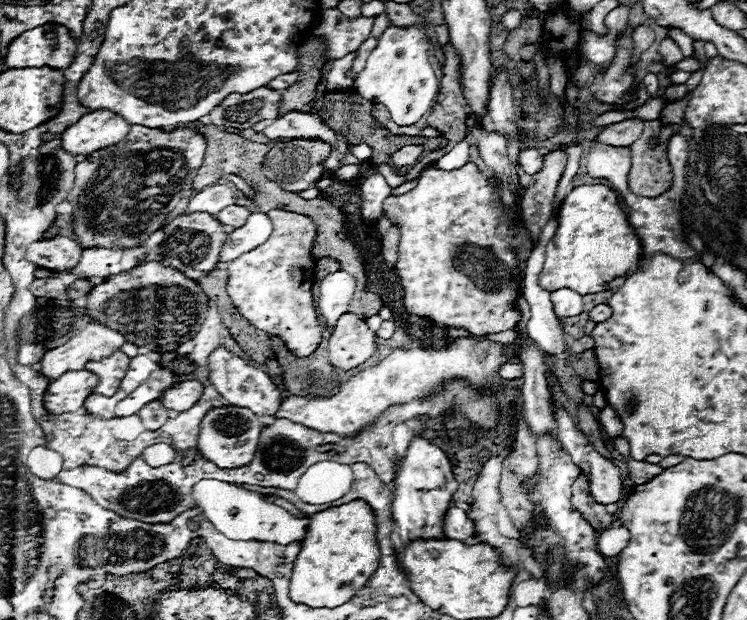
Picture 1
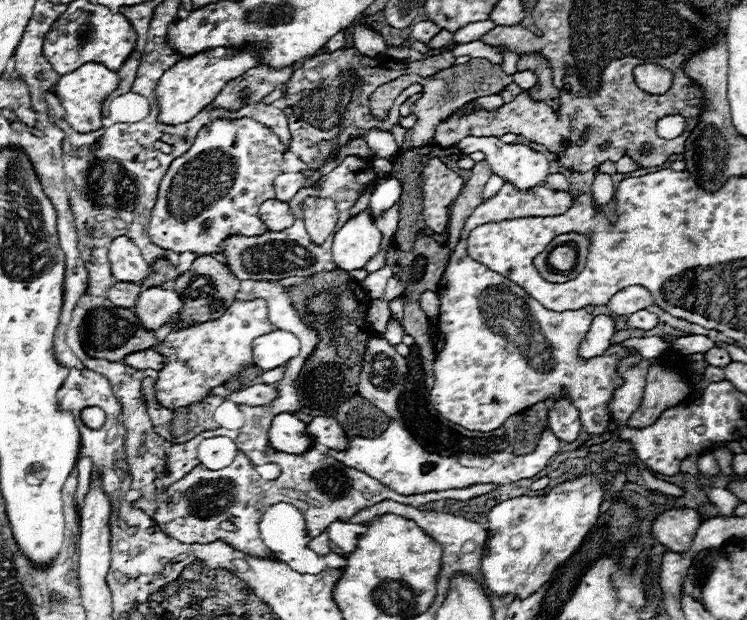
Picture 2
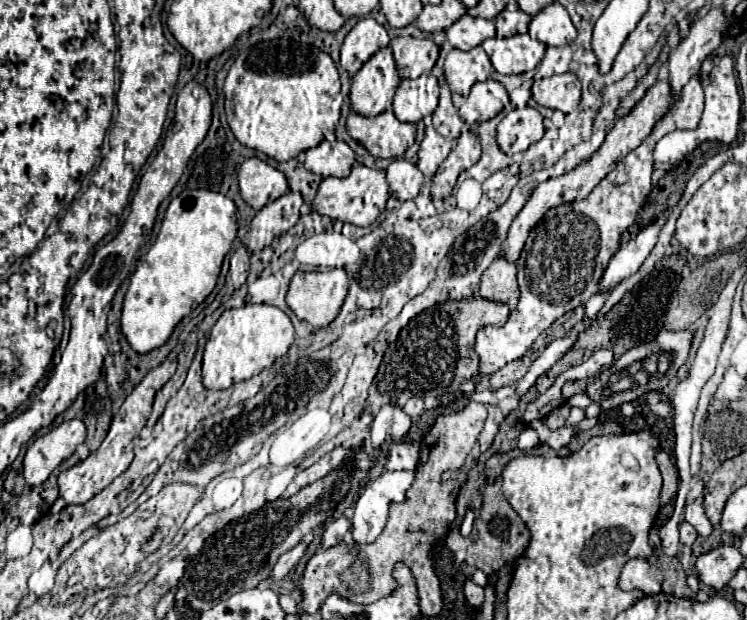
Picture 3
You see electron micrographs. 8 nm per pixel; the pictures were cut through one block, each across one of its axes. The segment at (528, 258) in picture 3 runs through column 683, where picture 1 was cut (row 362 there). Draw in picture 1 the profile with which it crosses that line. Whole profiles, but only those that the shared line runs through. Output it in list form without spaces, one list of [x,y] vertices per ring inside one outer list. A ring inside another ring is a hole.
[[[116,352],[110,358],[104,358],[100,362],[88,362],[86,368],[90,368],[90,372],[100,376],[100,382],[94,388],[94,392],[112,396],[118,390],[118,384],[122,382],[122,378],[126,374],[126,354]]]

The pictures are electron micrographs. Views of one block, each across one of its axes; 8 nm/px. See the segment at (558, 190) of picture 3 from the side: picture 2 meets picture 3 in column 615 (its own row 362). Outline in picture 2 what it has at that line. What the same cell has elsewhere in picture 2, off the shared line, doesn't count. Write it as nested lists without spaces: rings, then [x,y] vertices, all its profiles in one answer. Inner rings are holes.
[[[148,348],[148,350],[132,352],[130,356],[124,358],[124,362],[138,368],[138,370],[148,370],[148,368],[150,370],[160,370],[160,368],[164,368],[166,358],[162,354],[158,354],[158,352],[154,352],[152,348]]]

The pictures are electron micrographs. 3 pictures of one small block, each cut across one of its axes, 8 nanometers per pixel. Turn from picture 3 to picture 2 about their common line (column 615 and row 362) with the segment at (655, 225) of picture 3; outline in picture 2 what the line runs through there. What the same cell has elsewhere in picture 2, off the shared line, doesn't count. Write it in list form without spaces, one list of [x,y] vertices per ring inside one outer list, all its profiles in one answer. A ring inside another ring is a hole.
[[[276,330],[254,340],[254,366],[272,370],[298,356],[300,340],[292,332]]]

